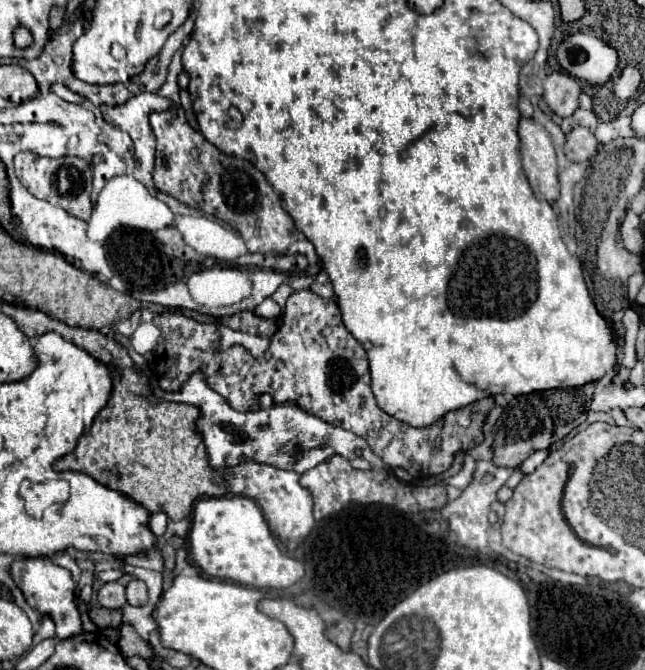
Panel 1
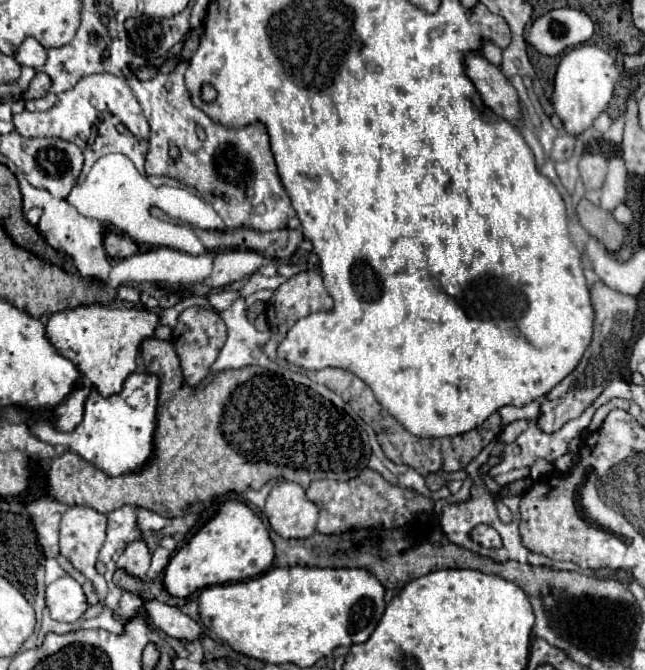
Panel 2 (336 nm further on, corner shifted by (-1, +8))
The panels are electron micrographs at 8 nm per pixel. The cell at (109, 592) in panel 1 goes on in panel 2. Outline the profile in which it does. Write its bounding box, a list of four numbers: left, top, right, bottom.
[117,540,151,578]

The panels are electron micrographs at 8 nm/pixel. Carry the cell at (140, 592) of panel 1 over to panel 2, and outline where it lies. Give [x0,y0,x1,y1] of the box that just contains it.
[145,600,203,642]

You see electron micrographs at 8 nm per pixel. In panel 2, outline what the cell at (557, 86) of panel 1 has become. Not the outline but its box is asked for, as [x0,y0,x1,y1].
[553,44,619,136]

